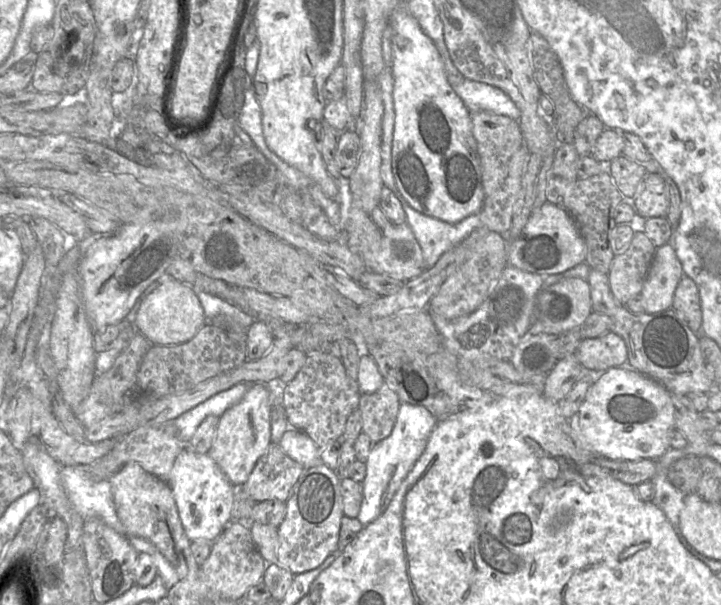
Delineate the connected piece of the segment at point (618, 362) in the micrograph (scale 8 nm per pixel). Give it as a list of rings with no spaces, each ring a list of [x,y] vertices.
[[[609,331],[597,338],[582,339],[576,358],[585,369],[604,372],[612,367],[627,366],[628,353],[624,340]]]

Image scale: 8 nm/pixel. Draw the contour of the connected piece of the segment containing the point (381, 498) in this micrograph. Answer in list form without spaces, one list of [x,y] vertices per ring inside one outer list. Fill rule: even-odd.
[[[400,404],[391,434],[373,445],[365,461],[366,476],[362,482],[363,500],[356,517],[364,527],[374,522],[387,509],[401,483],[423,454],[437,422],[436,418],[422,406]]]

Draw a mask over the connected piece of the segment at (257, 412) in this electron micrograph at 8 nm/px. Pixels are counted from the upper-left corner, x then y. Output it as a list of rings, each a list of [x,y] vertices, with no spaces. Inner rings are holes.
[[[262,383],[248,385],[242,400],[219,417],[216,433],[209,451],[210,457],[235,487],[242,486],[247,481],[256,462],[271,444],[268,390]]]

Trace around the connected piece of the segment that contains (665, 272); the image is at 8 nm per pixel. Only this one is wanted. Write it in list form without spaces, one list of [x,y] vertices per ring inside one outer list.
[[[673,245],[658,247],[641,290],[645,313],[655,314],[672,308],[676,287],[683,276]]]

